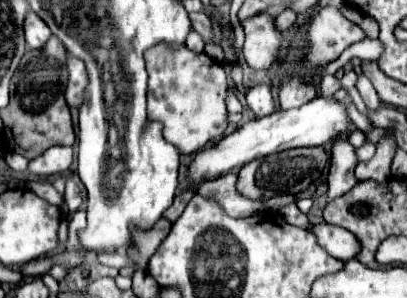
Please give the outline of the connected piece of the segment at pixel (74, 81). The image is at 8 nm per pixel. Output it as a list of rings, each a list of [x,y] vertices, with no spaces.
[[[68,56],[68,88],[66,88],[66,102],[72,108],[80,108],[84,102],[84,94],[88,88],[88,72],[82,60],[76,56]]]

